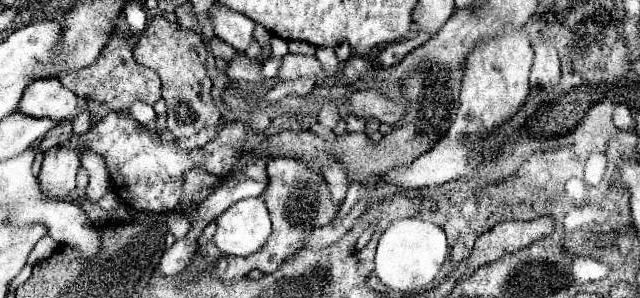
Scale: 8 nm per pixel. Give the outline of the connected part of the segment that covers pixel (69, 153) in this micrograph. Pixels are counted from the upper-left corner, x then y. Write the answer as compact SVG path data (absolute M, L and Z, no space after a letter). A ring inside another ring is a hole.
M66 145L52 147L44 153L42 171L38 175L40 191L54 199L70 197L76 187L76 171L80 167L80 157L74 149Z

